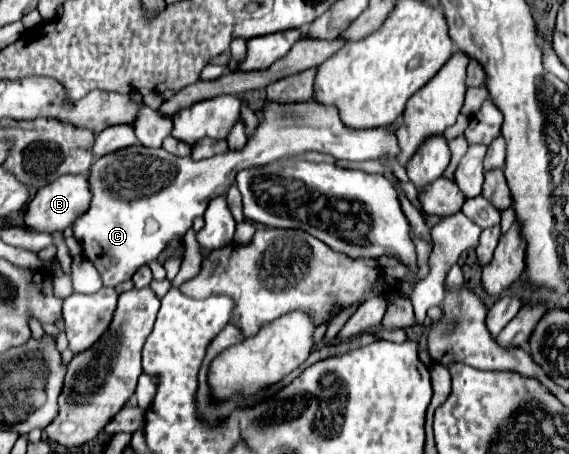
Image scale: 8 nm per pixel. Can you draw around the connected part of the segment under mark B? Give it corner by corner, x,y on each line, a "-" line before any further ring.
88,172
84,176
60,176
52,184
44,186
38,190
34,200
30,200
28,210
24,214
24,224
32,230
40,232
54,232
54,230
64,230
66,226
72,226
72,222
82,216
92,200
90,184
88,184

